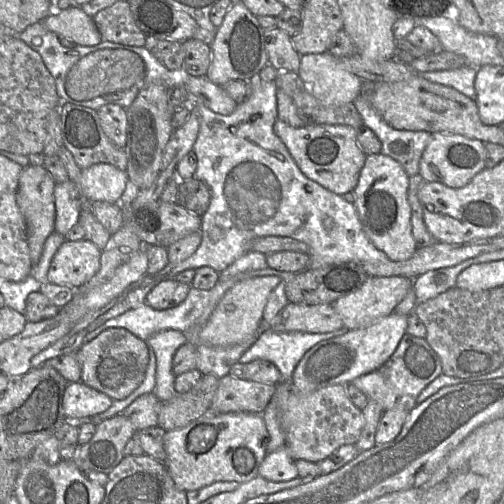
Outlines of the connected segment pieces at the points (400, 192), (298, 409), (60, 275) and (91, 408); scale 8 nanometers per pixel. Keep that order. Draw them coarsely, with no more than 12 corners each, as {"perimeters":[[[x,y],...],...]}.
{"perimeters":[[[366,155],[353,191],[367,238],[392,261],[417,250],[409,176]],[[280,382],[285,446],[318,463],[356,444],[363,411],[335,384],[308,394]],[[66,240],[48,282],[74,290],[98,272],[89,240]],[[83,382],[63,395],[69,421],[93,418],[113,400]]]}

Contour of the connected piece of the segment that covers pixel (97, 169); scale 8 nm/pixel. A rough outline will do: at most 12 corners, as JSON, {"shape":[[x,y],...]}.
{"shape":[[99,163],[81,171],[88,203],[119,203],[125,171]]}

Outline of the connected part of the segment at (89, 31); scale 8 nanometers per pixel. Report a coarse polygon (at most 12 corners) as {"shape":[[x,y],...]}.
{"shape":[[53,7],[42,21],[48,30],[78,46],[103,41],[81,7]]}

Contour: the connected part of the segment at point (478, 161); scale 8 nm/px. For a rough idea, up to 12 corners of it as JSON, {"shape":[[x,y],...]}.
{"shape":[[432,133],[419,174],[462,188],[485,168],[485,144]]}

